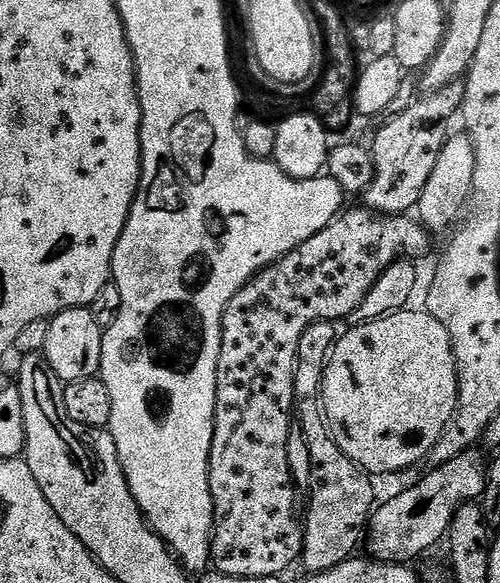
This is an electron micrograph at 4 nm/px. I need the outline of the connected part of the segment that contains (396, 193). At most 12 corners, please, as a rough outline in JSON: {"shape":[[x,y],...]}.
{"shape":[[465,85],[389,116],[373,136],[364,207],[414,211]]}

